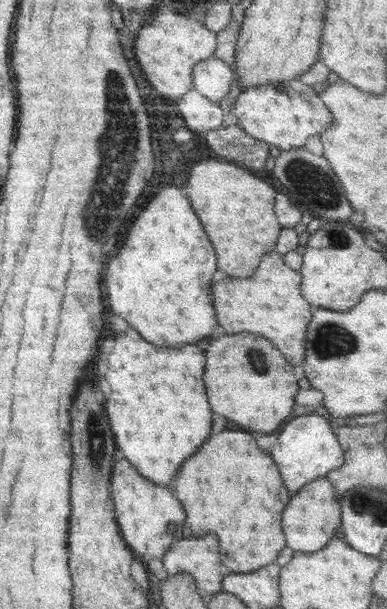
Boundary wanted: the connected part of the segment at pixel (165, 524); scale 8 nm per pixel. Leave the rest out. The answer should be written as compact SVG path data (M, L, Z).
M128 459L117 462L113 475L113 496L117 503L117 519L122 529L122 539L140 555L164 559L173 545L184 539L188 515L182 501L174 495L173 487L164 487L148 479Z

